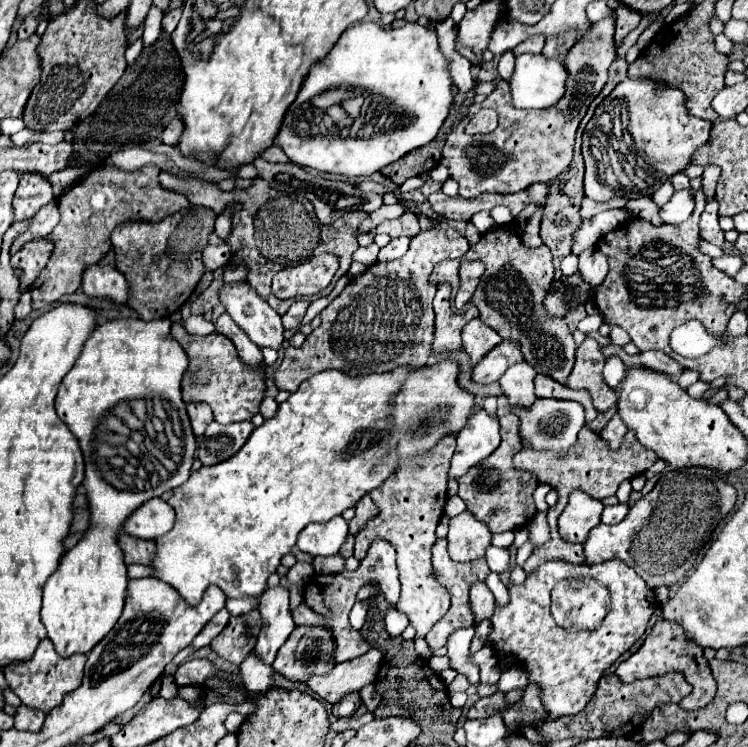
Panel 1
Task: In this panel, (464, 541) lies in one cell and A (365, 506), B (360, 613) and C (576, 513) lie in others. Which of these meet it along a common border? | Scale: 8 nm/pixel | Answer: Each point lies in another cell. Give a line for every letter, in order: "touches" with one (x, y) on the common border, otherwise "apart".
A: apart
B: apart
C: apart

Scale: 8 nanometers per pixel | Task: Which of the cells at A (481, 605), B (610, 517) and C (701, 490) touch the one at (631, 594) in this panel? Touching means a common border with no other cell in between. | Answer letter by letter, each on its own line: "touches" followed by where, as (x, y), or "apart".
A: touches (492, 611)
B: apart
C: touches (627, 565)

